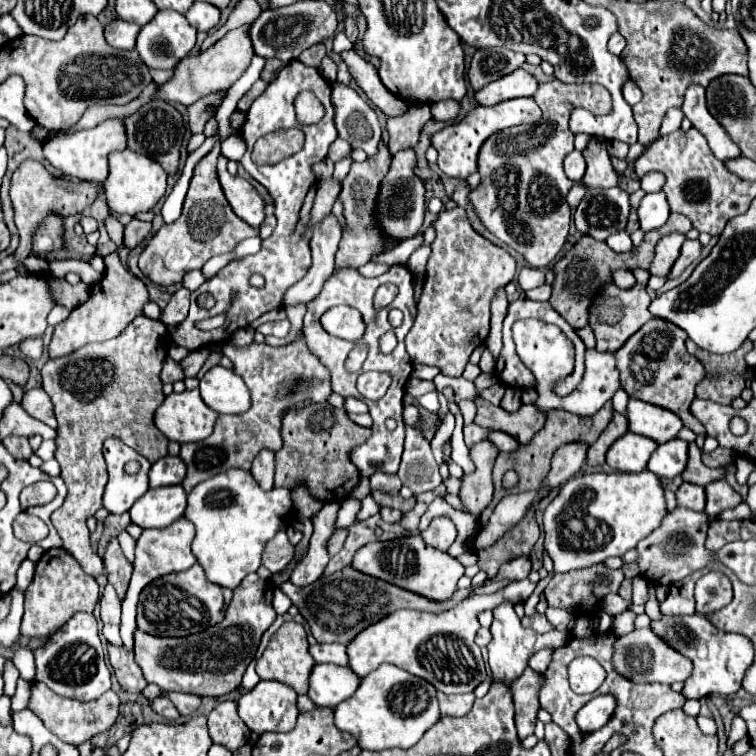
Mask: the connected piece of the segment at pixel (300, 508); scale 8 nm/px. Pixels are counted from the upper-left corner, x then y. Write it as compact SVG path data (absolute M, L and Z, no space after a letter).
M299 483L291 489L291 501L293 501L293 509L297 511L297 515L309 517L309 519L325 505L323 501L317 501L315 497L311 497L309 489L303 483Z

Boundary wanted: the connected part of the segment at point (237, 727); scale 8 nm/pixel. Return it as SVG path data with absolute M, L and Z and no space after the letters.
M225 701L219 703L211 713L209 713L209 733L213 743L227 747L229 751L239 749L249 741L251 733L249 727L241 721L237 715L237 705L235 701Z

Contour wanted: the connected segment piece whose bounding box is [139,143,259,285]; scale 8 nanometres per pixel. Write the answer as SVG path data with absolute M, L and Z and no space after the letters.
M215 143L215 147L195 165L195 173L183 203L181 217L171 225L163 225L153 235L149 247L145 247L139 257L141 273L149 277L155 285L177 285L183 281L185 273L201 269L213 255L229 253L239 241L259 235L257 227L247 225L231 211L223 195L223 189L217 179L219 153L221 153L221 143Z

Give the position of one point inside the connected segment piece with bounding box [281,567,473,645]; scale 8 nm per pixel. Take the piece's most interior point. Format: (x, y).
(337, 607)

